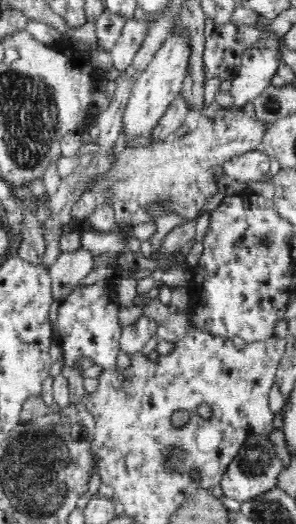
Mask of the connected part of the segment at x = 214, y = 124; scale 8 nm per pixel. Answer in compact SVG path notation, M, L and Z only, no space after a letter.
M213 102L204 108L195 130L144 147L127 146L119 152L112 169L96 182L92 191L83 193L73 207L73 221L84 222L95 206L103 202L110 202L115 209L116 222L127 226L149 223L157 218L161 209L177 213L187 221L195 219L207 198L217 194L213 167L237 155L257 151L267 130L269 123L248 116L242 109L221 107Z

